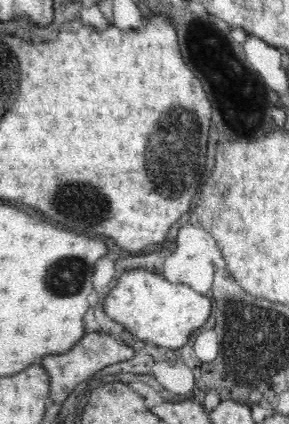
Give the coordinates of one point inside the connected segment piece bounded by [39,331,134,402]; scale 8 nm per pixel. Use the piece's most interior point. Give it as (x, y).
(96, 350)

